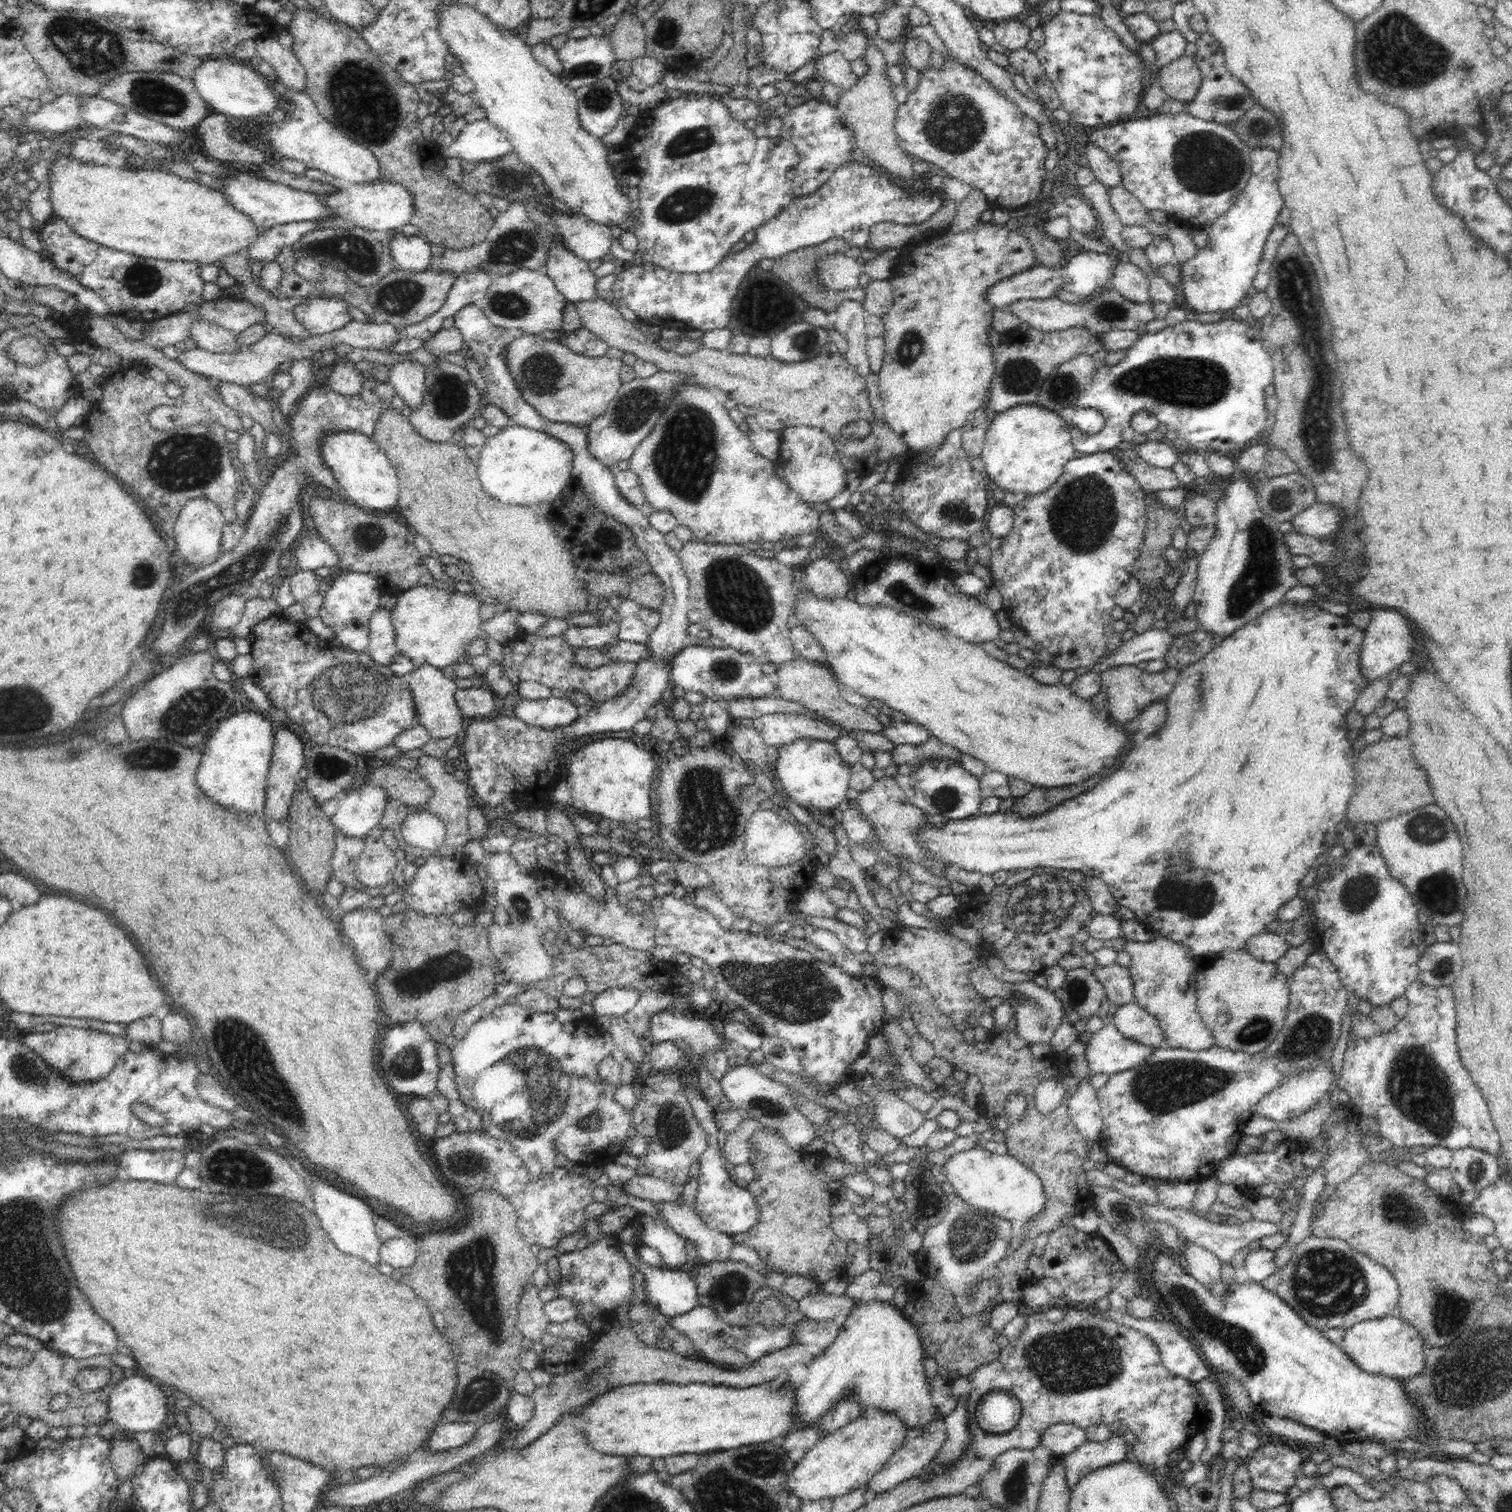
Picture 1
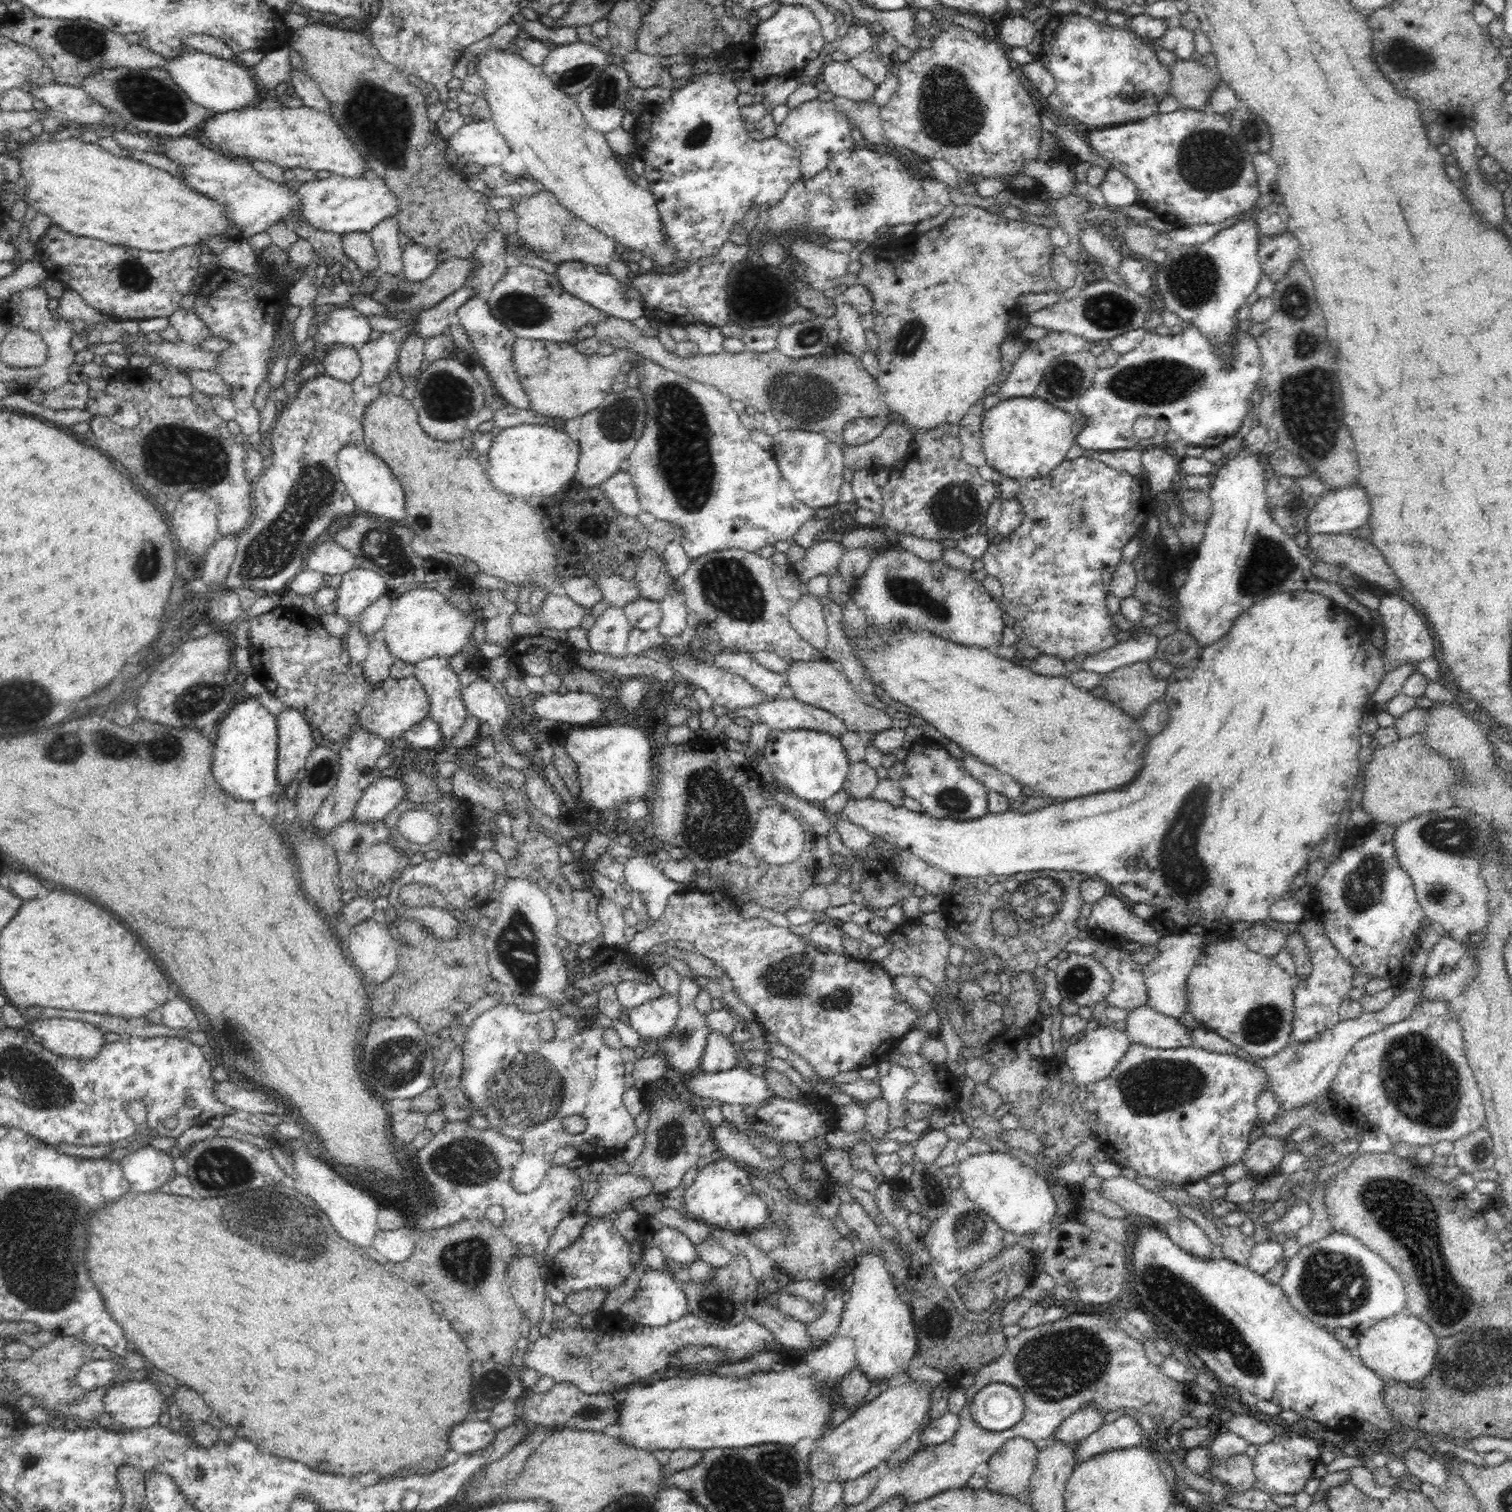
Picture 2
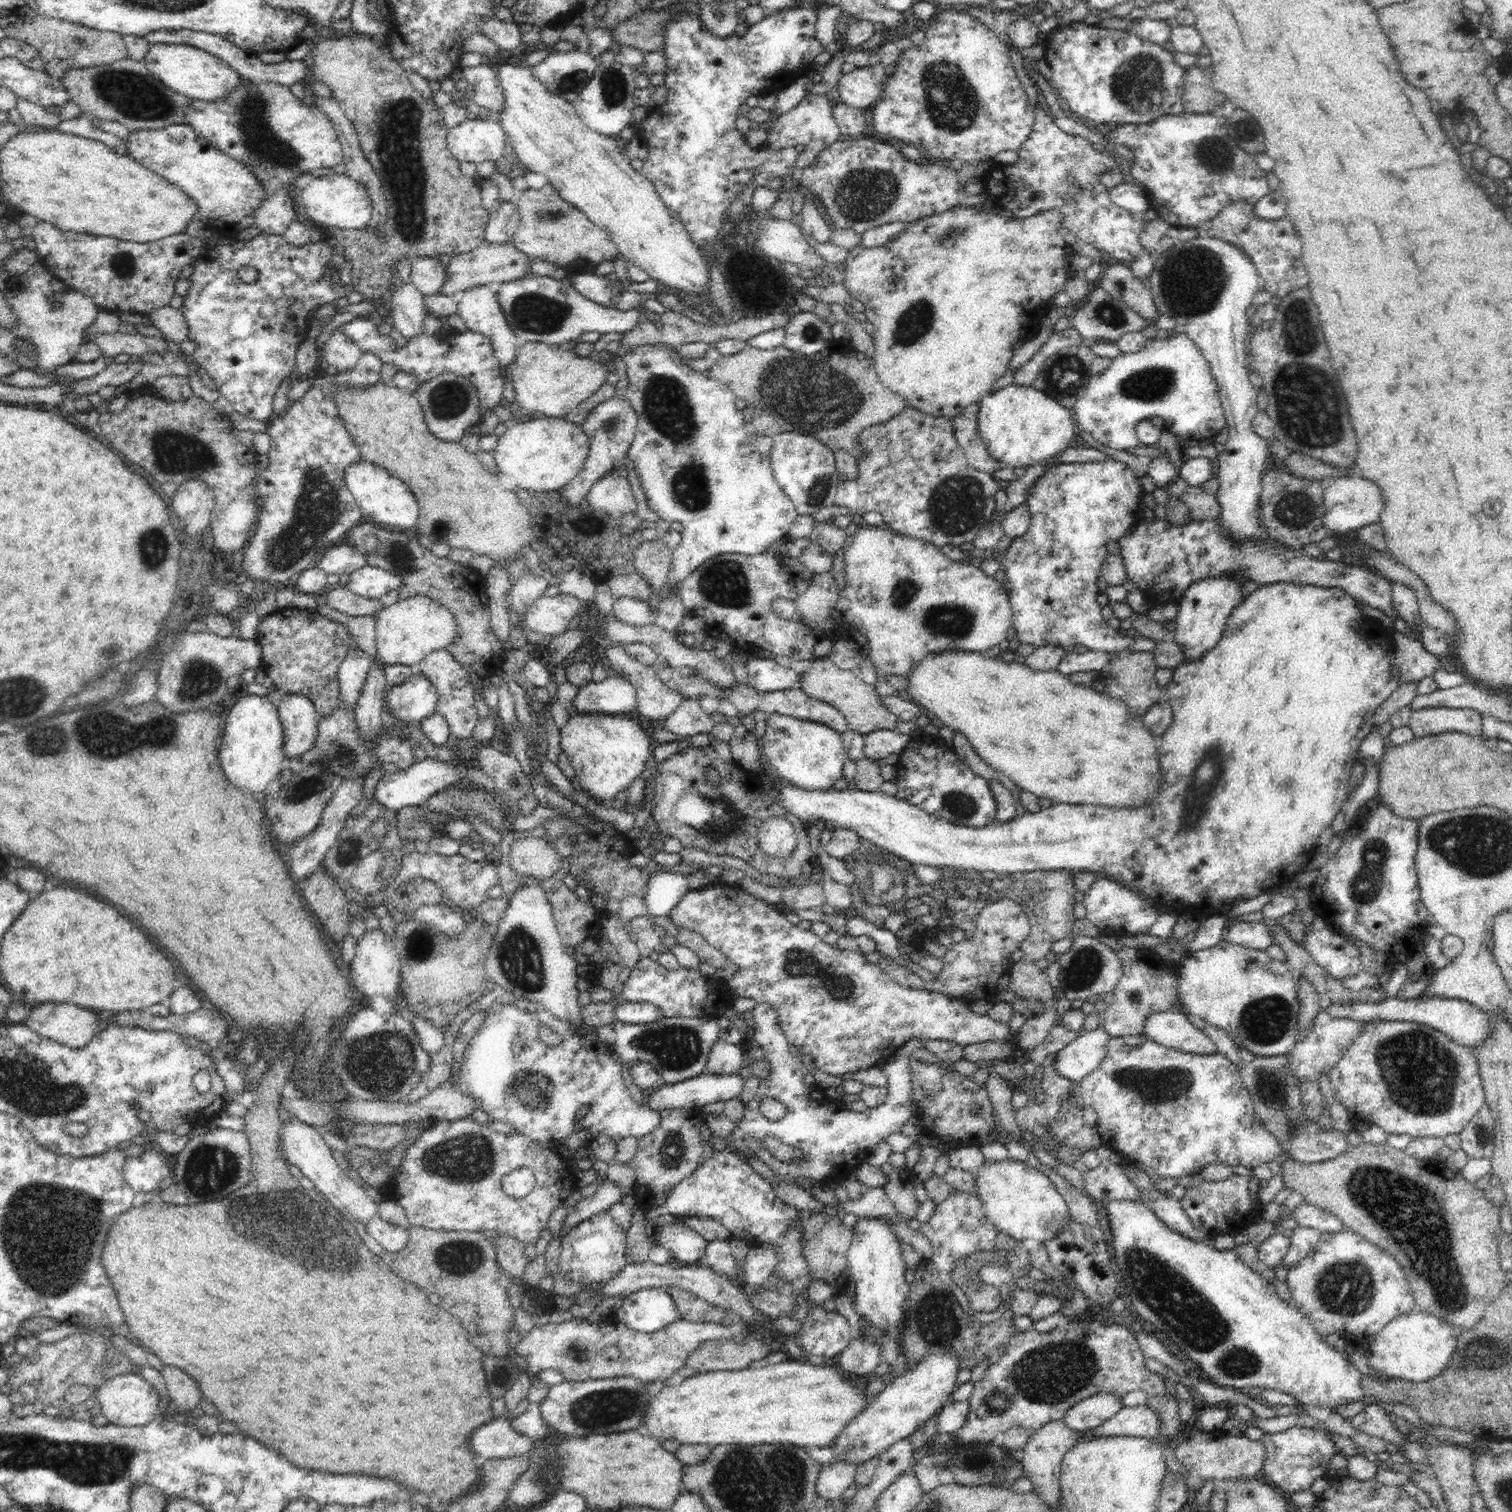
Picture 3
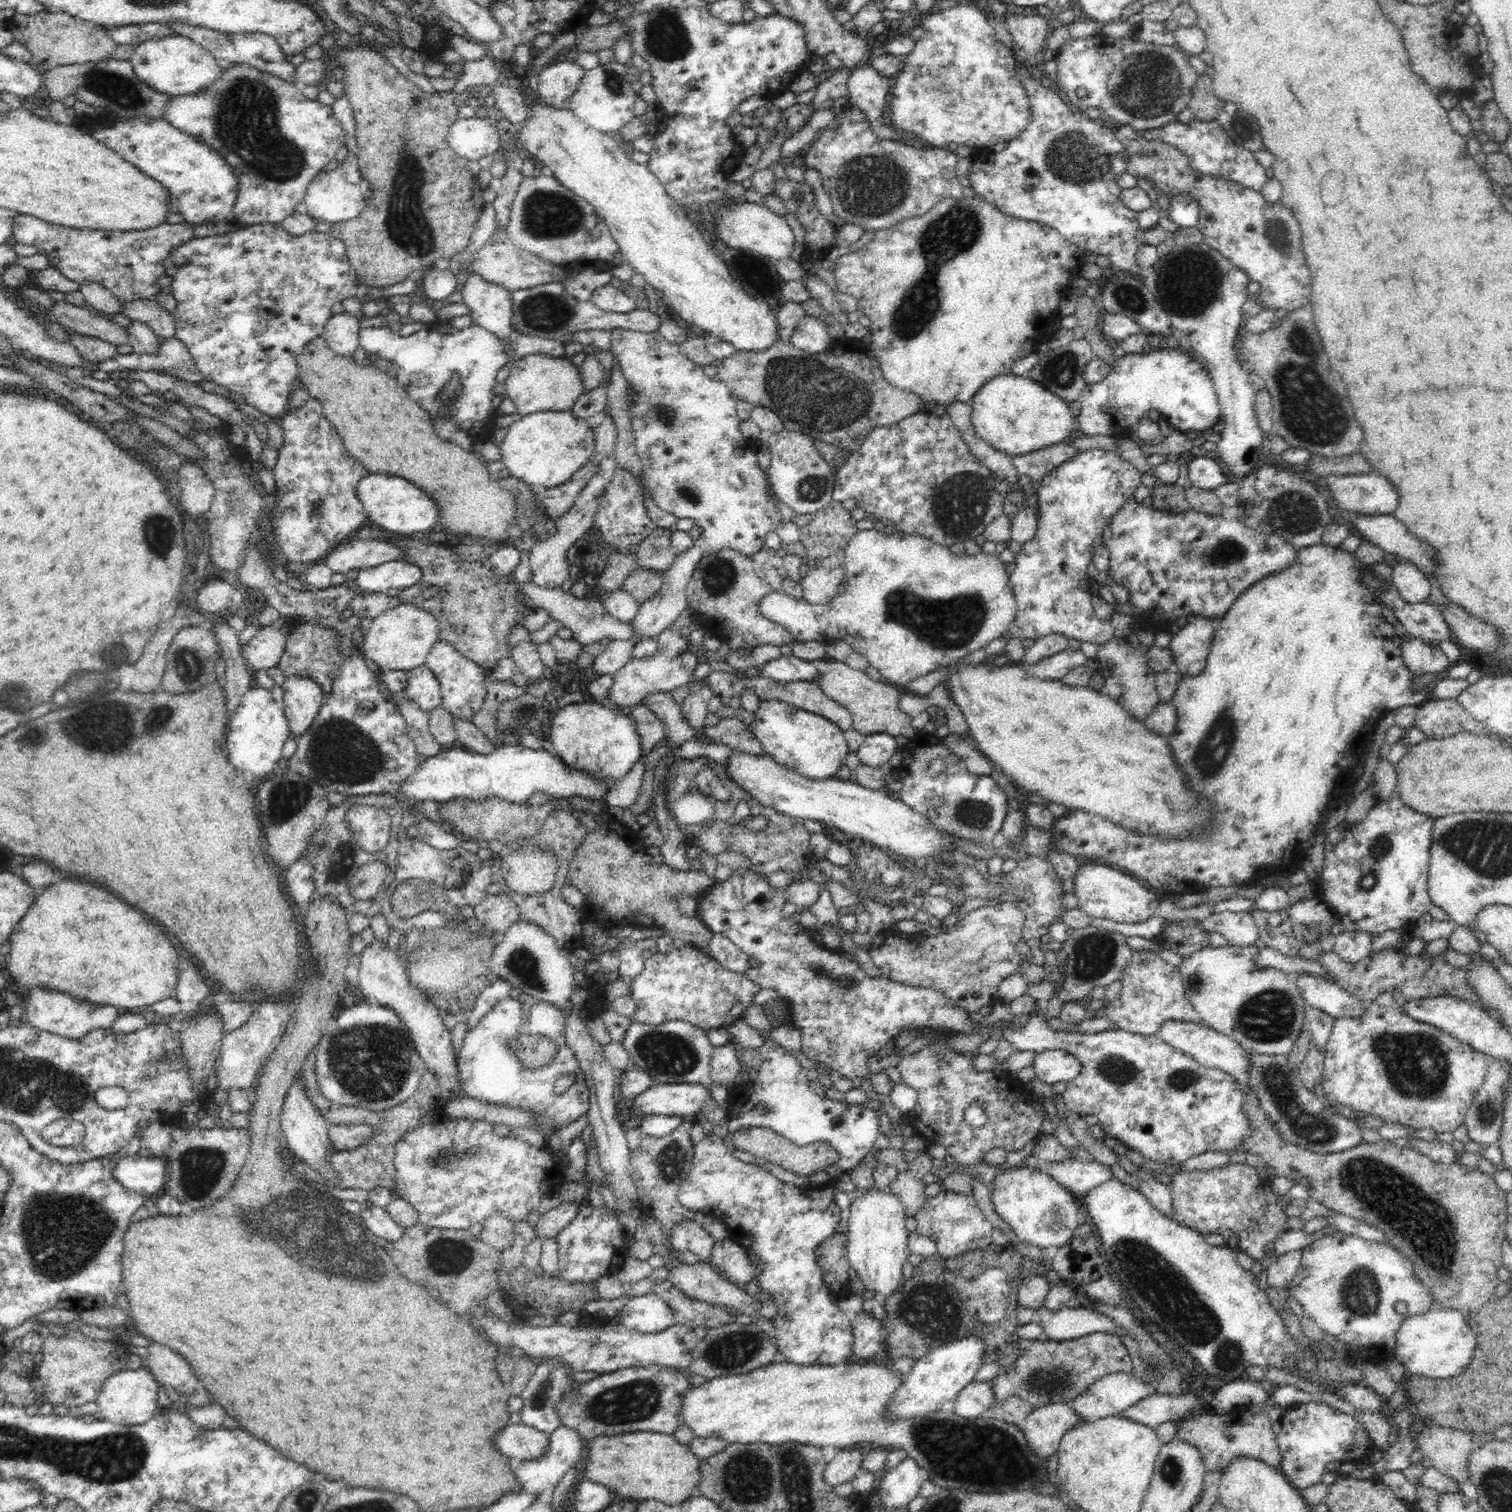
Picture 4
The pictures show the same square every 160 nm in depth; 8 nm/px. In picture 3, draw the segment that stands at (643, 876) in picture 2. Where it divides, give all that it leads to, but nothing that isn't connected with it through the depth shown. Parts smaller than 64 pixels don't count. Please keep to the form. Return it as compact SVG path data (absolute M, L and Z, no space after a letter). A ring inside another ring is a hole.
M705 869L696 870L686 876L672 874L672 872L668 872L667 875L661 875L659 872L650 874L646 888L644 888L648 914L652 916L668 915L682 900L682 896L686 896L686 892L691 891L690 884L693 877L700 875L700 878L704 880L708 876Z

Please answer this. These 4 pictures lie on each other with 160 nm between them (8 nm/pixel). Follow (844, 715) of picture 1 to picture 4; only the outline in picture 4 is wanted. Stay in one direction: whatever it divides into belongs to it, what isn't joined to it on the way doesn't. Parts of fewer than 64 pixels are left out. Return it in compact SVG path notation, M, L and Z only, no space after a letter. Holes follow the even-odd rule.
M830 661L832 668L820 674L817 683L821 691L830 700L842 705L853 716L851 728L863 735L874 733L890 733L895 737L903 736L901 742L906 742L922 732L912 729L911 720L907 714L898 710L898 701L904 691L899 686L889 682L876 682L864 672L854 670L844 661Z

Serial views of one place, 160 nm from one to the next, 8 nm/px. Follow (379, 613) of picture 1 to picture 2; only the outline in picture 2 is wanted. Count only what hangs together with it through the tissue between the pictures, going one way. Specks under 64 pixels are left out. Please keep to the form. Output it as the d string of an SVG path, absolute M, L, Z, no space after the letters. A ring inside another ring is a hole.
M378 630L369 642L368 656L362 662L366 683L374 690L383 680L389 676L390 668L394 664L394 657L390 655L390 649L386 645L383 630Z

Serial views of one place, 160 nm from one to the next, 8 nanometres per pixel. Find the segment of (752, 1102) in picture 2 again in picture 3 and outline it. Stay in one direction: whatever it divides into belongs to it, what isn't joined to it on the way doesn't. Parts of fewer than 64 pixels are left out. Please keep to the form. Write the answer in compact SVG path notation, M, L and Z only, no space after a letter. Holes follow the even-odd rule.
M702 1073L694 1078L667 1084L649 1091L645 1096L645 1105L651 1110L662 1112L666 1110L694 1110L704 1108L706 1104L712 1104L712 1102L727 1102L741 1096L744 1079L738 1073L730 1073L729 1075Z

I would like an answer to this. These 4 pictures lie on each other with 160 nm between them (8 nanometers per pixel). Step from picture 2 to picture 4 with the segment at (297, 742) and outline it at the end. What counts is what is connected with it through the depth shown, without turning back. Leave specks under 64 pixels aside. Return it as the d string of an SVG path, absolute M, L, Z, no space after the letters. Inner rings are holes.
M299 674L286 678L280 687L283 690L283 711L289 722L289 731L297 740L302 734L306 734L308 728L312 726L312 722L318 716L319 710L325 701L325 694L317 682Z

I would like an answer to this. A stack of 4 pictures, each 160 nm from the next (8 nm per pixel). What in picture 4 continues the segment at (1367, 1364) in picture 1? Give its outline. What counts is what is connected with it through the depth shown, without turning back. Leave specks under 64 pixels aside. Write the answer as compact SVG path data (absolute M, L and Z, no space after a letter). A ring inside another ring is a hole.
M1431 1308L1424 1314L1410 1316L1402 1320L1400 1330L1396 1332L1394 1359L1400 1363L1406 1374L1428 1379L1445 1379L1464 1372L1474 1358L1477 1340L1470 1329L1471 1322L1462 1317L1462 1313L1452 1309Z

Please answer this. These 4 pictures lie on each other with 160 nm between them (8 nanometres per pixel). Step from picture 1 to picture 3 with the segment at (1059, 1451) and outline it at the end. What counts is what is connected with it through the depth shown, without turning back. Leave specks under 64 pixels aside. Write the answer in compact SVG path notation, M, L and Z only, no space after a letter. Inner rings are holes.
M1098 1392L1076 1402L1062 1418L1078 1434L1086 1434L1112 1418L1123 1406L1122 1396L1115 1392Z

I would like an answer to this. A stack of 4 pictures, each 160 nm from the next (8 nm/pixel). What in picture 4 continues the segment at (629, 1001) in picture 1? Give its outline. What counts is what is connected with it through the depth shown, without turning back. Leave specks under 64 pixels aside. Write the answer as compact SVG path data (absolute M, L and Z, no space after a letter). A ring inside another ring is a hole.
M690 945L683 948L674 947L668 953L658 952L645 960L644 965L644 970L631 980L631 991L629 992L638 1005L633 1018L642 1024L656 1026L663 1022L681 1020L708 1030L727 1027L736 1020L741 1020L742 1013L754 1003L754 996L761 990L744 973L727 970L712 959L707 952Z

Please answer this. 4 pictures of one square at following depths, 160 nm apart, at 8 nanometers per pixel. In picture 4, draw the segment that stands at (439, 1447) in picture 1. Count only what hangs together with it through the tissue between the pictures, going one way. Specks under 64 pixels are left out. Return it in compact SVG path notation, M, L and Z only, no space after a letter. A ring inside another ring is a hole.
M509 1424L494 1438L494 1444L508 1458L535 1461L548 1448L549 1434L522 1424Z

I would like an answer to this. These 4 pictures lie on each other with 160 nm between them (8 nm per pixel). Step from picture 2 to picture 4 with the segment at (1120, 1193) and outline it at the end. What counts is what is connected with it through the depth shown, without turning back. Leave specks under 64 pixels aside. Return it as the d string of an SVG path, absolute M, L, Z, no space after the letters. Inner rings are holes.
M1032 1154L1026 1160L1026 1166L1049 1174L1075 1195L1086 1194L1088 1190L1113 1178L1110 1165L1103 1165L1085 1157L1078 1160L1046 1162Z

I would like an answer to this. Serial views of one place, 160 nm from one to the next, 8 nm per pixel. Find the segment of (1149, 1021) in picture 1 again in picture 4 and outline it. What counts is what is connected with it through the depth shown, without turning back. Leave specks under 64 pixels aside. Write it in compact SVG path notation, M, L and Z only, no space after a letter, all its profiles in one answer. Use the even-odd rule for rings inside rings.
M1166 1020L1160 1025L1156 1034L1172 1048L1187 1054L1206 1068L1218 1068L1219 1071L1230 1073L1242 1086L1247 1084L1247 1070L1250 1062L1248 1050L1238 1044L1231 1036L1226 1036L1208 1025L1199 1022Z

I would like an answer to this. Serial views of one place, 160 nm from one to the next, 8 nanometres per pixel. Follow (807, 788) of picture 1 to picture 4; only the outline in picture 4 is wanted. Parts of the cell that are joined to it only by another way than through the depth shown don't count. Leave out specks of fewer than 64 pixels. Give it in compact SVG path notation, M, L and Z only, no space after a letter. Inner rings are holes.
M760 700L754 712L754 736L762 743L764 754L806 778L826 780L836 776L849 753L844 731L823 716L794 708L781 700Z

